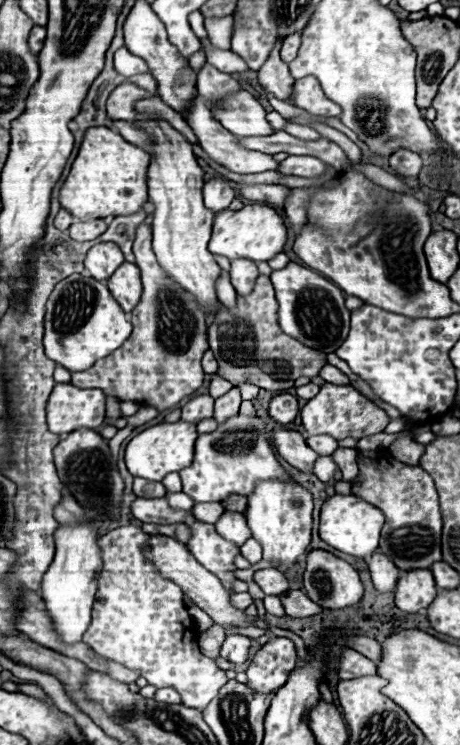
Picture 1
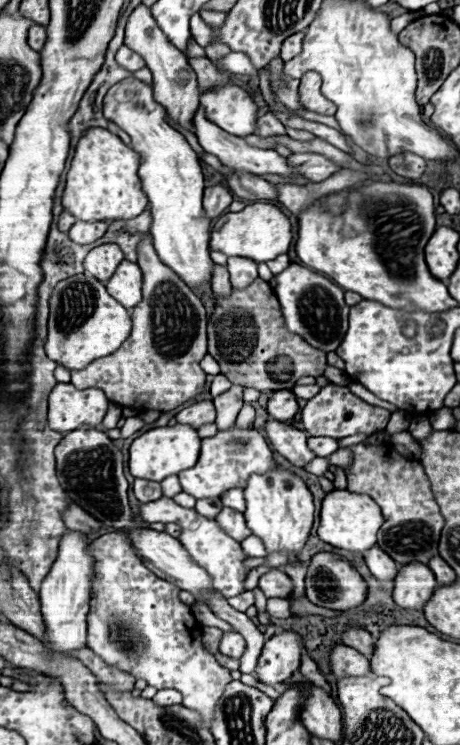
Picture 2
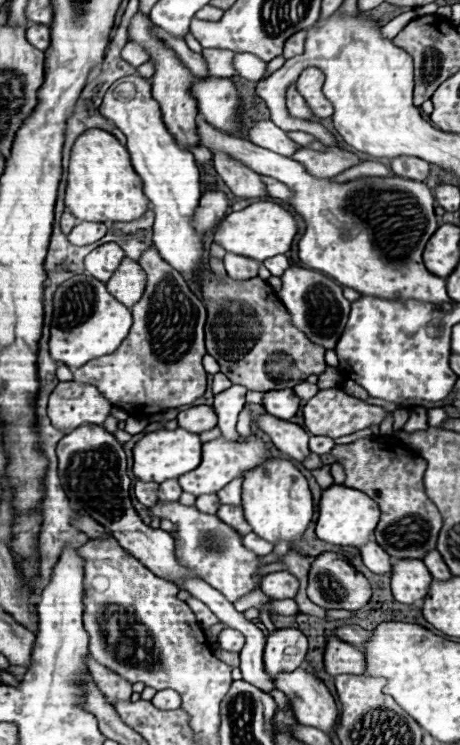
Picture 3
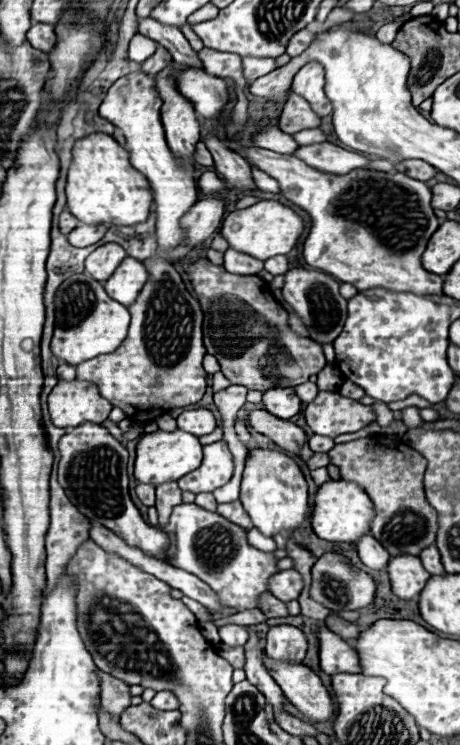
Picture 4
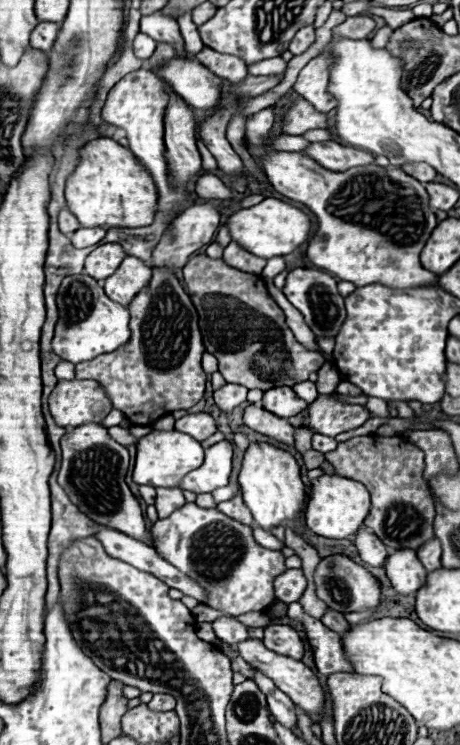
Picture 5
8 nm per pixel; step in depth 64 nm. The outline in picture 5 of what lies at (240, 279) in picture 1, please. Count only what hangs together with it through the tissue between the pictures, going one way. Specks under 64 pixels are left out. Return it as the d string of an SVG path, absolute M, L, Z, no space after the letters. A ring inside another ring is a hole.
M230 242L224 248L224 262L232 268L238 268L242 272L252 272L252 274L260 274L262 268L266 266L266 258L256 258L254 254L248 254L248 250L236 246L236 242Z

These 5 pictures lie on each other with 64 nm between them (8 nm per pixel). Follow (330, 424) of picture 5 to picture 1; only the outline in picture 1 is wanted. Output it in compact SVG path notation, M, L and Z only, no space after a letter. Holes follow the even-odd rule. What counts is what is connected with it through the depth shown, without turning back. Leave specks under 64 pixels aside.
M328 382L320 388L316 398L308 400L308 404L300 410L300 416L302 416L304 428L310 436L326 434L336 440L344 440L350 436L358 438L358 440L366 438L366 436L382 432L390 422L388 414L382 408L378 408L376 404L366 400L352 386L336 386L336 384L328 384Z

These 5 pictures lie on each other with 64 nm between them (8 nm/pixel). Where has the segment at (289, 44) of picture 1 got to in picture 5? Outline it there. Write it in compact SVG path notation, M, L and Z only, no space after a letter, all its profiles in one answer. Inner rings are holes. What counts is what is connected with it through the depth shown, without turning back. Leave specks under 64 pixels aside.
M306 26L306 28L298 30L298 34L296 34L294 40L290 42L288 50L290 50L294 56L298 56L298 54L306 52L306 50L314 44L314 40L316 40L316 28L314 28L314 26Z

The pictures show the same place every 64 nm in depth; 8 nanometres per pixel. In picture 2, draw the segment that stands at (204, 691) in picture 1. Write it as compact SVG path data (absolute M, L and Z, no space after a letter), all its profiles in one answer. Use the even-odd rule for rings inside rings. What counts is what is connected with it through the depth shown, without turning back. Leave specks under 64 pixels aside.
M104 534L90 542L88 552L96 562L92 568L86 646L108 666L120 668L136 680L146 680L156 690L178 690L184 696L182 706L198 712L204 726L212 728L212 710L232 676L204 648L202 628L190 614L190 606L180 602L180 588L160 580L144 566L132 552L126 534Z

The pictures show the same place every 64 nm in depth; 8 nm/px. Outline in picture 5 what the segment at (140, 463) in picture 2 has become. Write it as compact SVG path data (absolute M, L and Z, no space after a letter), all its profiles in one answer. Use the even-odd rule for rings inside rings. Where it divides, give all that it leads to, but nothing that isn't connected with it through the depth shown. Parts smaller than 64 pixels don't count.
M152 430L150 434L142 436L136 444L136 464L132 480L136 484L154 488L178 488L180 480L190 470L196 470L202 462L204 462L204 448L188 434L180 434L176 430Z

